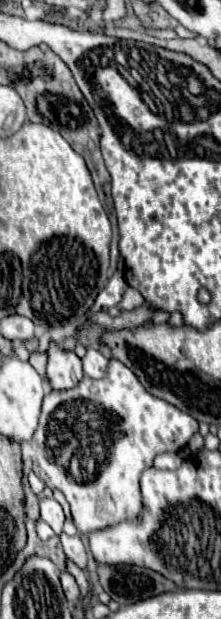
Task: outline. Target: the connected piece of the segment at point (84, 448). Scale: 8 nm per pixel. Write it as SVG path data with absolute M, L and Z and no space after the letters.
M110 360L108 372L102 380L90 380L84 376L78 386L66 392L48 392L42 402L42 414L38 430L32 436L34 448L34 474L54 490L60 490L72 510L74 524L80 532L88 534L94 530L102 530L114 526L122 520L138 518L142 510L142 496L138 488L138 480L144 468L152 466L156 454L162 452L178 452L182 450L190 436L198 432L198 422L184 412L178 412L172 404L150 396L138 384L138 378L118 360Z

